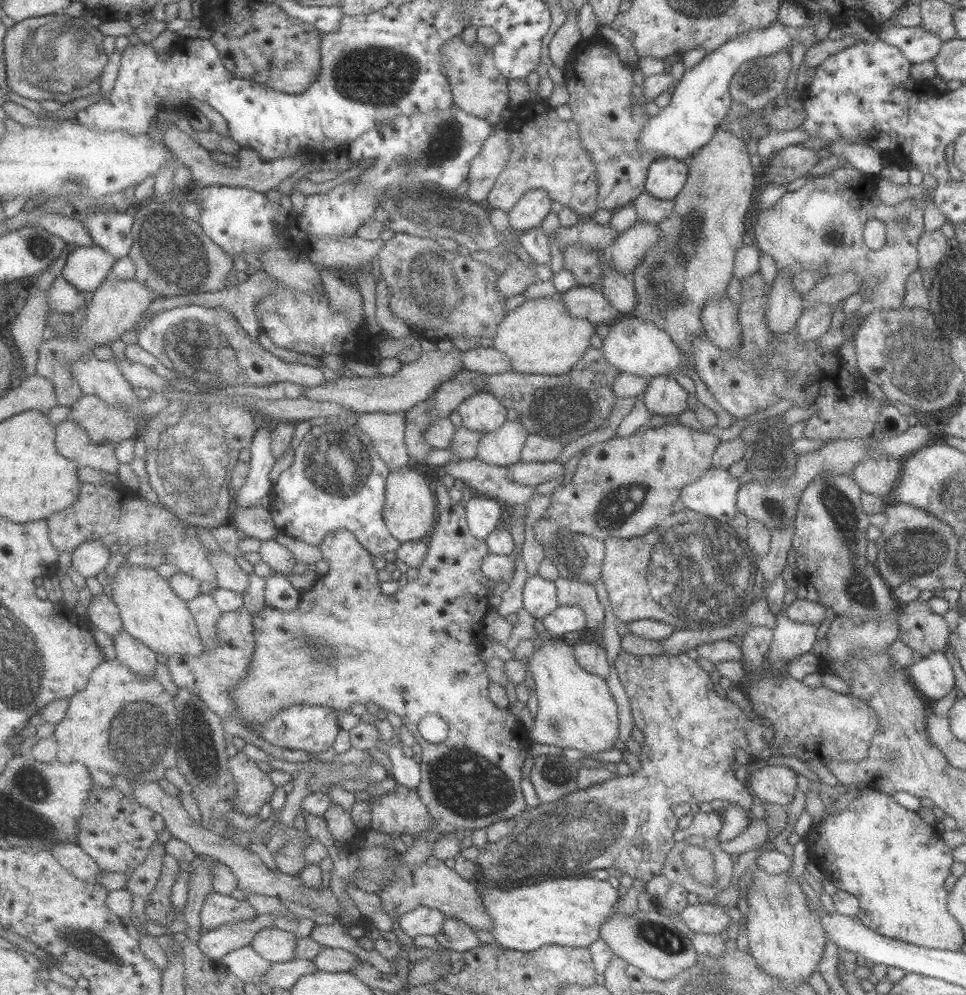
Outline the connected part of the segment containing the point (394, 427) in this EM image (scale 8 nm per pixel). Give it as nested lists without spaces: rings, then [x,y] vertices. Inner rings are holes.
[[[363,413],[356,425],[372,436],[379,454],[391,470],[414,465],[408,453],[405,413]]]

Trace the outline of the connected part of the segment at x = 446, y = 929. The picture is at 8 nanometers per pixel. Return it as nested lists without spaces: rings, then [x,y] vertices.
[[[449,915],[446,916],[442,931],[435,938],[444,948],[462,953],[485,945],[479,941],[475,929],[467,921]]]

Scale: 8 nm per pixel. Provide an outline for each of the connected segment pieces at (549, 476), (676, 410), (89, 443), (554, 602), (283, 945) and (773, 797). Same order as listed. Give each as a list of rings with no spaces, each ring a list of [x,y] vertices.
[[[556,461],[547,462],[525,462],[509,466],[510,475],[514,481],[529,486],[539,486],[559,476],[565,476],[565,463]]]
[[[669,375],[647,378],[647,388],[642,393],[645,408],[654,415],[679,415],[687,409],[688,393]]]
[[[73,419],[62,422],[57,427],[57,434],[56,445],[69,460],[75,461],[79,466],[118,474],[122,465],[116,455],[118,442],[95,442],[87,430]]]
[[[540,575],[529,578],[524,591],[524,608],[541,622],[556,612],[560,608],[556,581]]]
[[[271,927],[258,932],[251,945],[263,958],[278,963],[295,959],[298,940],[291,931]]]
[[[757,762],[751,766],[746,784],[756,800],[759,798],[765,804],[779,804],[785,807],[797,790],[795,775],[784,765]]]

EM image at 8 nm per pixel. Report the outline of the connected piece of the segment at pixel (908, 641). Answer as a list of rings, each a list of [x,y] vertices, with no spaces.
[[[913,600],[909,604],[901,606],[897,615],[898,639],[920,657],[928,656],[933,652],[945,652],[947,639],[949,638],[949,628],[943,616],[934,614],[927,601]]]

